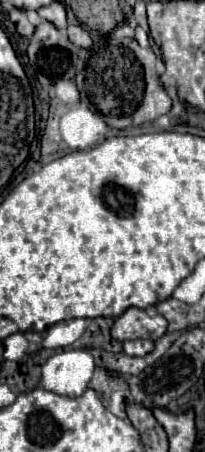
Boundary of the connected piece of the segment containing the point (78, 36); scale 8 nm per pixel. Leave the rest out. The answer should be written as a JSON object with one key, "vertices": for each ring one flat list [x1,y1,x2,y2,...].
{"vertices":[[69,25,67,27,67,37,69,37,69,41,73,41,81,49,91,49,93,47,93,39,91,39,89,31,79,27,79,25]]}

